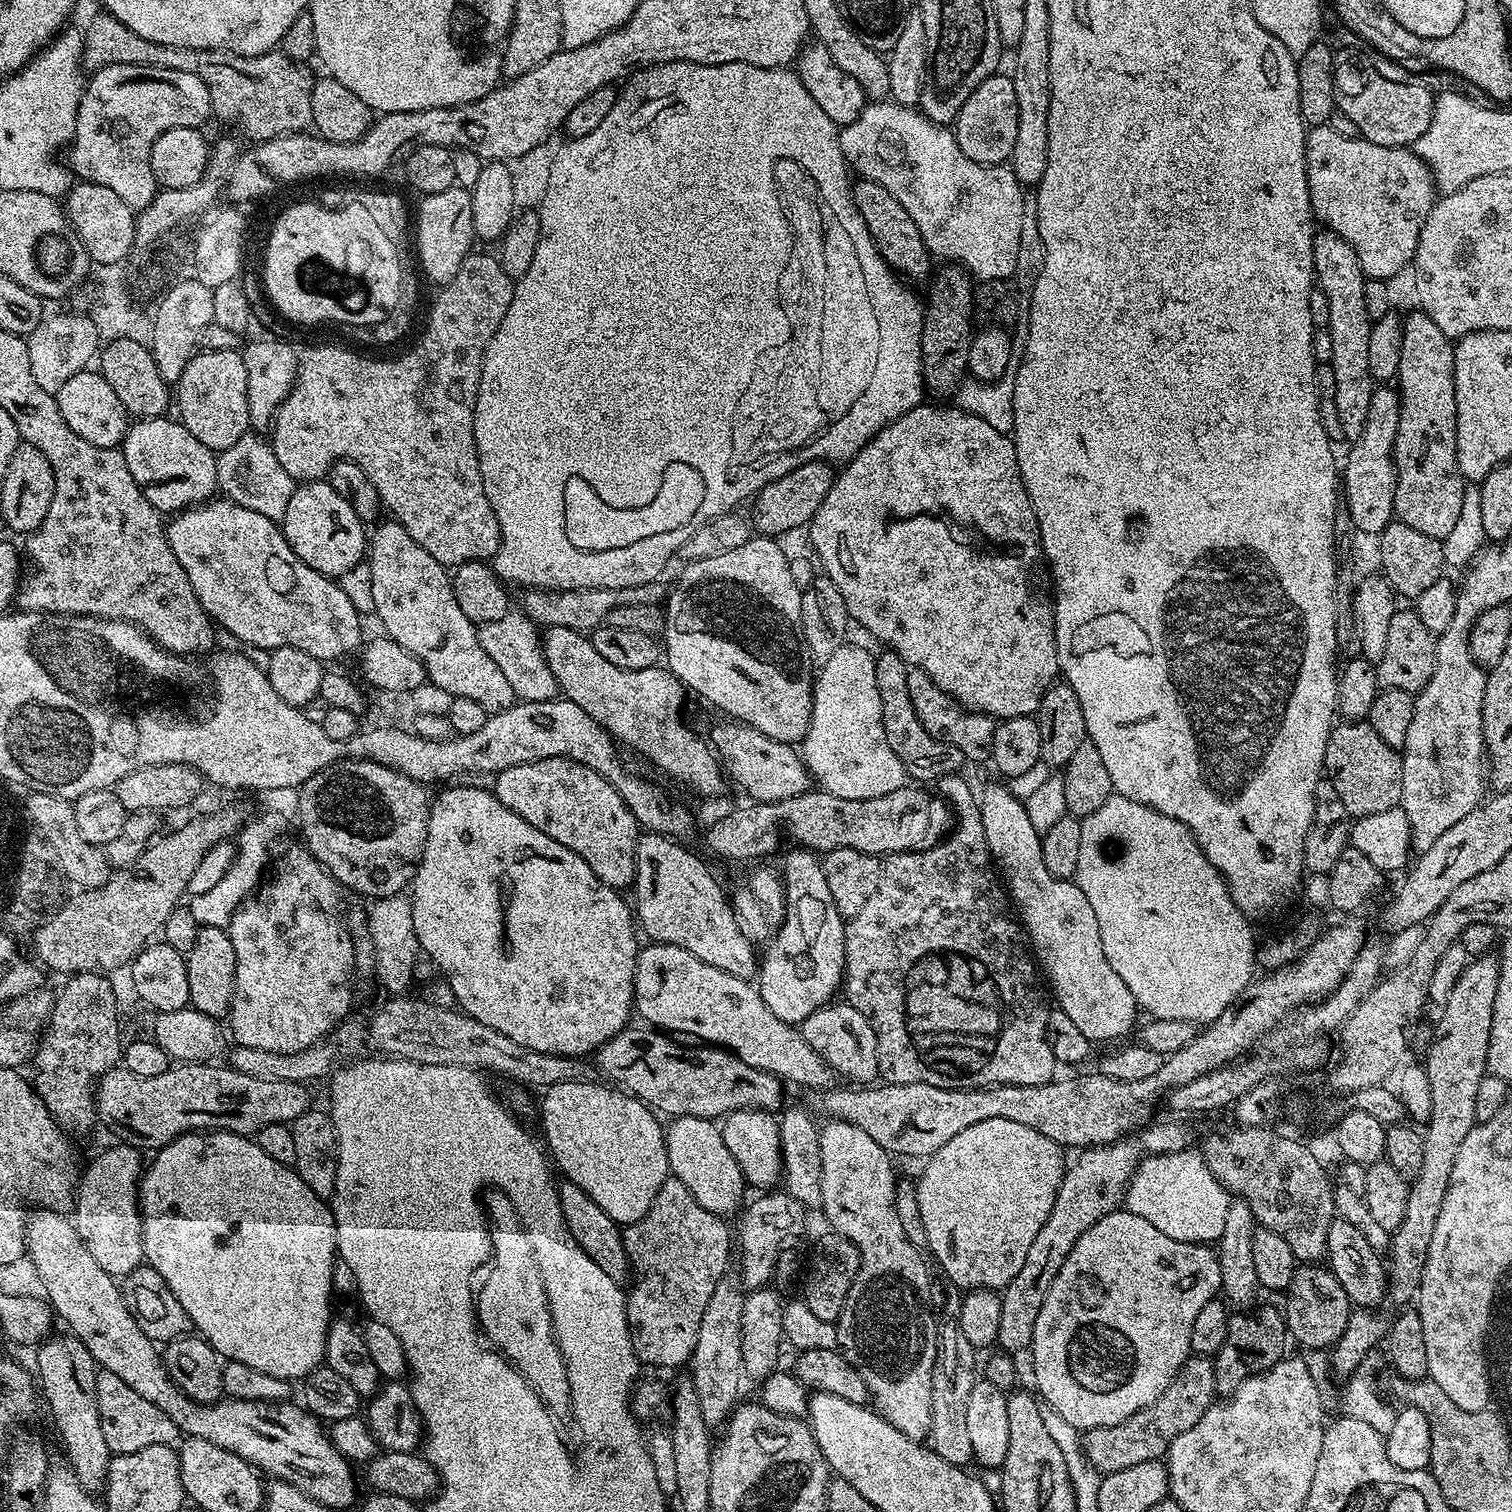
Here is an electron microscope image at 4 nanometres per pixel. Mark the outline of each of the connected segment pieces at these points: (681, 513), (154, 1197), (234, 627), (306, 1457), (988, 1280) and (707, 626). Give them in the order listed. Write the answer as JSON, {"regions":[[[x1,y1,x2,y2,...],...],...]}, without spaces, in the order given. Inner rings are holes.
{"regions":[[[675,60,669,64,654,64,645,67,633,75,637,76,632,81,629,79,623,85,623,87,625,86,624,89,622,87,619,89,610,114,606,114,606,118,602,118,598,130,590,130,590,134,586,134,577,140,569,139,567,141,568,145,565,146,564,144,558,148,557,156,553,160,553,165,550,166,550,180,546,186,545,197,542,198,538,207,540,214,538,250,534,250,534,262,530,262,530,270,526,270,526,274,515,281,510,310,506,310,506,318,502,318,498,330,494,330,494,338,490,338,488,349,484,352,480,389,476,395,476,409,474,410,474,442,476,443,478,462,482,470,482,482,486,490,486,498,490,498,490,506,494,506,494,514,498,518,498,526,500,527,500,548,496,551,494,557,494,567,497,576,501,579,510,582,513,580,516,584,528,584,524,586,529,589,543,588,558,592,565,592,571,588,637,588,643,584,655,584,661,579,660,575,663,574,664,568,668,568,673,563,673,556,588,556,588,554,594,554,594,552,632,554,632,552,640,550,646,542,650,546,654,546,658,542,656,536,664,536,668,532,676,532,676,530,684,530,684,528,690,530,692,536,694,530,698,530,694,520,696,520,700,509,704,508,702,504,706,500,706,494,722,492,730,470,739,470,745,466,752,466,765,458,771,458,781,452,793,450,800,451,800,460,803,464,808,463,809,460,828,462,840,460,839,462,847,462,853,456,856,456,858,450,862,450,862,446,867,444,880,431,880,416,868,416,868,420,852,420,852,416,848,416,848,420,844,420,844,424,840,424,840,428,844,428,844,444,820,444,813,438,831,424,832,415,834,411,840,408,842,400,849,400,856,393,858,386,862,386,863,380,868,378,869,362,872,353,876,351,876,331,870,326,870,299,867,298,864,289,862,267,859,266,859,260,853,253,853,245,848,240,847,242,844,240,828,240,828,220,824,217,823,210,820,209,821,196,822,199,829,200,828,208,836,215,837,222,844,228,850,227,852,220,857,219,856,207,851,197,852,184,850,180,820,180,815,183,808,176,807,170,798,162,792,160,792,144,840,144,840,128,828,117,826,110,822,110,822,106,818,106,818,102,814,102,814,98,810,98,810,90,806,90,806,86,802,86,799,75,795,71,788,71,792,70,787,67,759,68,742,62,695,64,685,60],[775,205,782,209,782,222,775,229,774,235,778,239,784,240,784,244,788,244,788,260,792,260,792,264,788,264,788,276,779,276,776,280,776,292,760,292,756,289,756,255,761,252,760,241,762,239,760,219,763,218,764,212,765,216,766,213,771,214],[772,296,776,296,776,304,780,304,780,308,784,308,784,312,788,312,788,316,784,316,784,324,796,324,796,328,788,328,788,332,784,332,781,340,776,340,776,320,772,320],[732,408,736,408,736,428,732,428,732,436,736,436,736,448,730,450,728,449,728,423,732,416],[594,516,596,518,606,516,606,518,610,518,608,522,612,522,612,516,614,516,614,522,612,522,612,524,616,524,614,532,610,528,608,528,608,532,596,532,596,536,600,536,600,542,604,538,602,548,592,548,592,534,594,534,592,532,592,518]],[[188,1132,172,1140,155,1153,152,1165,143,1169,140,1177,140,1206,144,1217,144,1258,147,1267,158,1270,162,1278,166,1278,166,1286,174,1290,174,1298,182,1302,182,1310,190,1314,193,1329,211,1348,225,1361,241,1363,252,1367,270,1378,278,1378,289,1382,303,1381,313,1370,321,1367,326,1348,327,1330,334,1313,334,1293,332,1290,332,1268,337,1260,336,1220,332,1217,331,1207,320,1199,306,1182,297,1174,295,1167,274,1162,270,1154,266,1154,256,1145,255,1139,239,1136,233,1132]],[[213,498,175,513,167,521,166,531,170,550,174,550,174,558,178,558,182,570,186,570,186,578,190,578,190,586,194,586,194,594,204,613,219,627,221,624,234,639,265,650,306,650,306,654,321,662,348,656,361,647,362,616,354,608,354,603,350,602,335,579,306,566,306,562,294,554,283,527,277,521,236,505,227,498]],[[36,1210,36,1212,27,1217,26,1227,24,1230,24,1239,26,1241,26,1256,27,1259,32,1259,32,1268,36,1271,36,1276,40,1279,40,1284,44,1287,43,1295,46,1297,49,1304,52,1305,52,1311,57,1317,60,1316,68,1323,67,1331,79,1338,82,1346,86,1346,86,1350,90,1350,90,1354,96,1360,97,1365,103,1371,110,1374,118,1374,118,1378,122,1378,122,1382,126,1382,126,1386,130,1386,130,1390,135,1390,141,1398,146,1398,146,1402,154,1402,154,1406,158,1406,158,1410,162,1410,162,1414,166,1414,166,1418,170,1418,170,1422,174,1422,174,1426,178,1426,181,1433,185,1437,197,1436,198,1438,206,1438,210,1442,214,1442,214,1446,222,1446,231,1452,237,1452,247,1464,259,1470,261,1473,267,1474,272,1480,285,1480,290,1486,294,1486,298,1490,302,1490,305,1496,311,1500,317,1500,319,1504,325,1504,329,1510,336,1508,344,1508,352,1500,352,1495,355,1494,356,1488,352,1485,353,1465,342,1454,338,1454,338,1450,334,1450,331,1441,326,1435,326,1428,321,1421,317,1420,311,1412,305,1410,299,1403,290,1404,291,1402,271,1402,266,1401,250,1401,237,1400,233,1398,221,1398,215,1404,196,1404,185,1392,181,1392,180,1387,168,1376,168,1371,164,1369,164,1362,161,1353,158,1351,157,1345,150,1338,146,1338,146,1334,142,1334,142,1330,138,1326,138,1322,134,1322,134,1318,130,1314,130,1310,124,1301,124,1293,121,1285,110,1274,106,1274,106,1270,102,1270,102,1266,98,1266,98,1262,94,1262,94,1258,90,1255,90,1250,86,1250,86,1246,82,1242,82,1238,76,1233,75,1223,67,1215,59,1212,50,1212,47,1210]],[[986,1118,982,1122,974,1122,974,1126,966,1126,946,1146,942,1146,934,1155,927,1157,924,1169,920,1172,920,1180,915,1181,916,1197,918,1198,918,1214,922,1214,922,1226,926,1230,926,1248,936,1255,940,1268,960,1287,960,1290,975,1290,987,1288,989,1290,1002,1290,1022,1270,1022,1262,1026,1262,1026,1254,1034,1243,1038,1230,1050,1218,1050,1210,1054,1210,1056,1195,1060,1189,1060,1183,1064,1180,1064,1169,1066,1167,1065,1153,1061,1145,1046,1138,1046,1134,1038,1134,1038,1130,1030,1130,1030,1126,1022,1126,1022,1122,1010,1122,1010,1118]],[[759,534,753,535,742,546,734,550,726,550,726,554,717,554,715,558,690,560,683,565,680,581,676,589,669,591,666,596,666,611,664,614,664,630,662,644,666,649,666,667,672,672,685,689,697,692,704,700,709,700,716,708,725,712,725,717,736,722,749,724,754,730,766,734,783,744,799,745,808,733,810,718,812,717,812,686,814,683,814,668,810,663,809,651,805,648,802,630,802,590,794,582,792,560,779,548,775,539]]]}

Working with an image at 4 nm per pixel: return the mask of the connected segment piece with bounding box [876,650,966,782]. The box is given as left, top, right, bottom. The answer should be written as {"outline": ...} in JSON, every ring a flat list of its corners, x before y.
{"outline":[[884,650,881,653,876,656,876,677,878,678,878,698,882,702,882,730,886,730,886,742,890,742,890,750,894,750,894,754,898,754,898,758,904,764,905,773,911,779,912,776,916,779,913,781,932,780,932,782,936,782,939,781,941,776,951,776,959,773,961,771,960,767,965,767,966,764,962,750,958,750,958,746,950,746,946,742,931,736,926,730,926,726,922,726,922,722,910,702,909,665,905,664,897,652]]}

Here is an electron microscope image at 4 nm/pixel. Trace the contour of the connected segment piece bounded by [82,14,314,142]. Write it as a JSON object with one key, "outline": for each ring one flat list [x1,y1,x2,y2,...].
{"outline":[[99,14,89,22,84,32,83,67,88,70,125,64,126,66,154,66,173,68,194,74,206,82,210,90,212,116,224,124,240,124,252,142,272,140,287,132,305,131,312,123,310,94,314,75,303,63,285,56,283,51,263,52,260,56,239,56,233,52,215,52,201,48,175,48,150,42,118,18]]}

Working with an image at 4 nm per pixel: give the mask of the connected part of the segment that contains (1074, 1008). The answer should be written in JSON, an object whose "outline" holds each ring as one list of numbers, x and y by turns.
{"outline":[[992,784,985,790,984,796,982,792,978,803,988,853,991,854,995,867,1006,885,1007,895,1018,913,1018,919,1026,933,1039,971,1046,977,1047,987,1054,1000,1056,995,1056,1000,1060,1003,1057,1004,1059,1011,1067,1014,1078,1025,1078,1030,1082,1030,1082,1034,1086,1034,1086,1038,1093,1042,1116,1040,1119,1036,1126,1035,1132,1027,1137,1027,1138,1005,1134,994,1130,994,1126,987,1126,982,1122,982,1122,978,1114,974,1110,962,1106,962,1102,938,1098,934,1098,918,1094,918,1094,910,1090,902,1086,902,1086,894,1082,894,1080,887,1071,879,1055,876,1050,874,1050,870,1046,870,1046,862,1042,862,1041,833,1034,830,1021,797,1016,797,1010,789,1003,788,1000,784]]}

